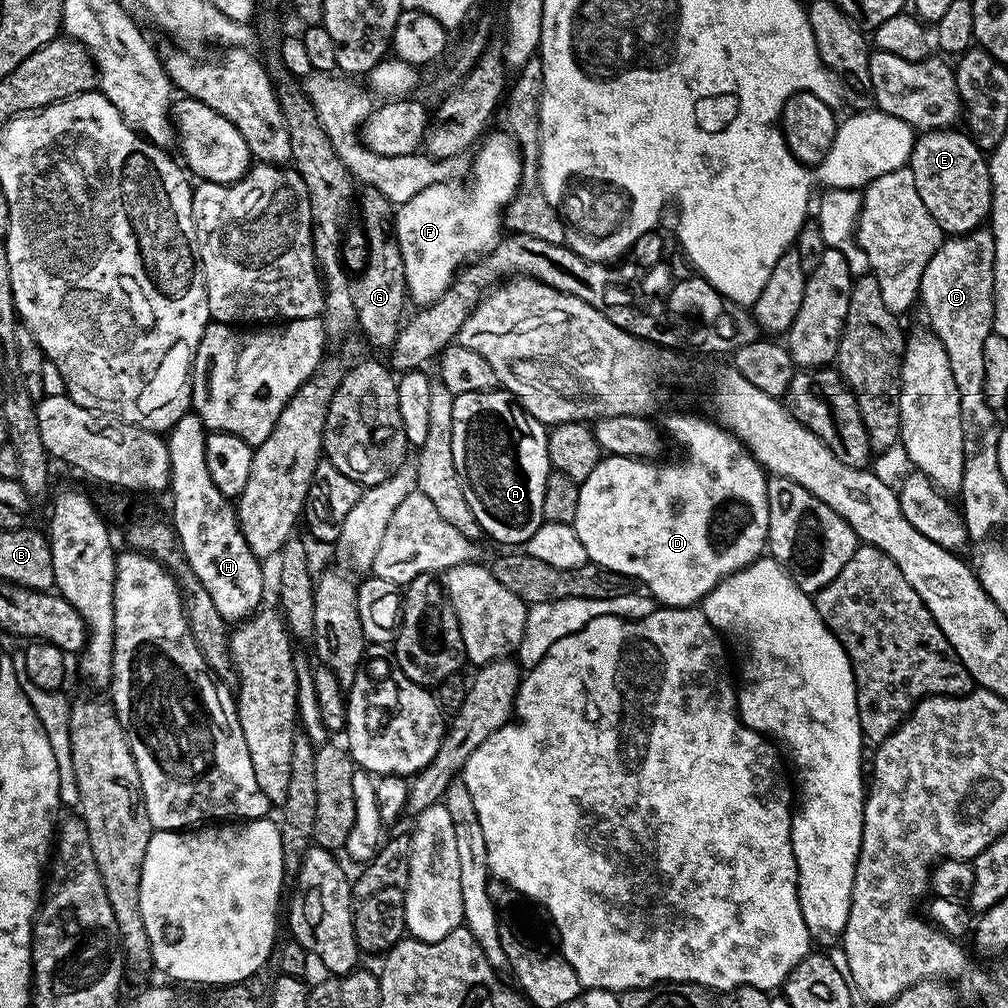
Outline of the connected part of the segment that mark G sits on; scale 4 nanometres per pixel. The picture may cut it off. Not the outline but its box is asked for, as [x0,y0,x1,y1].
[352,187,409,350]

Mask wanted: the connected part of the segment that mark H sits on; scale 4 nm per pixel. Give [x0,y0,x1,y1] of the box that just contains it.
[166,411,265,622]

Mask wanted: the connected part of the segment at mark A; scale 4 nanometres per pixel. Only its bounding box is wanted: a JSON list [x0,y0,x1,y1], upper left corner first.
[454,392,549,546]

